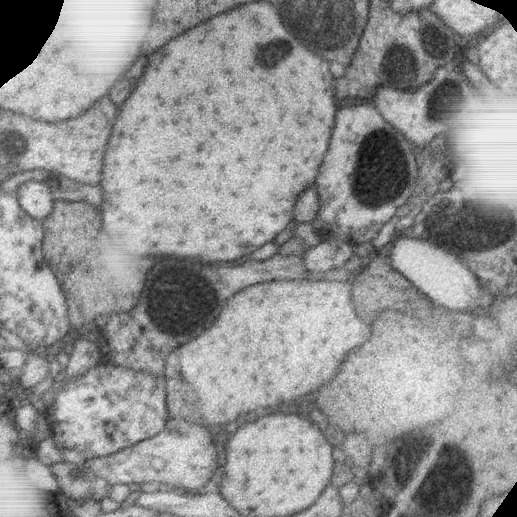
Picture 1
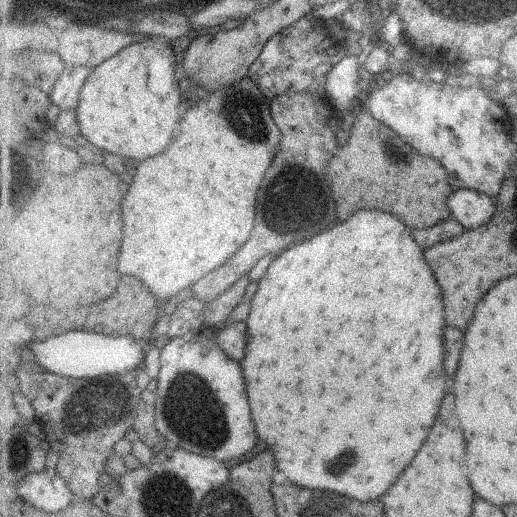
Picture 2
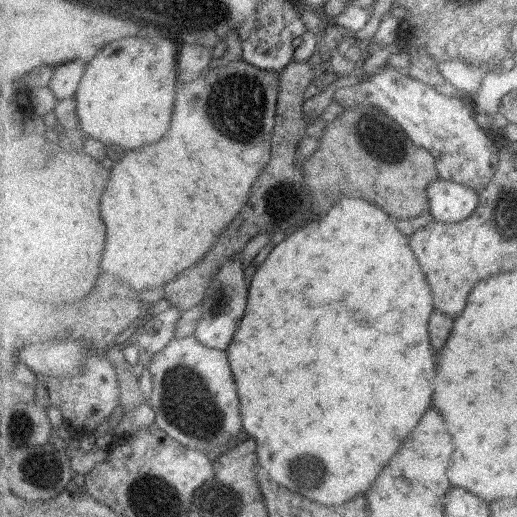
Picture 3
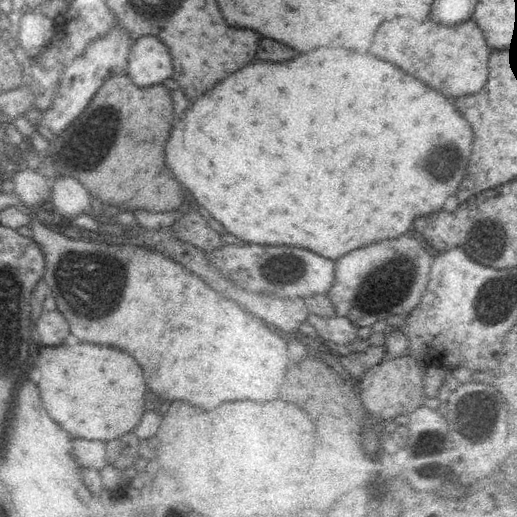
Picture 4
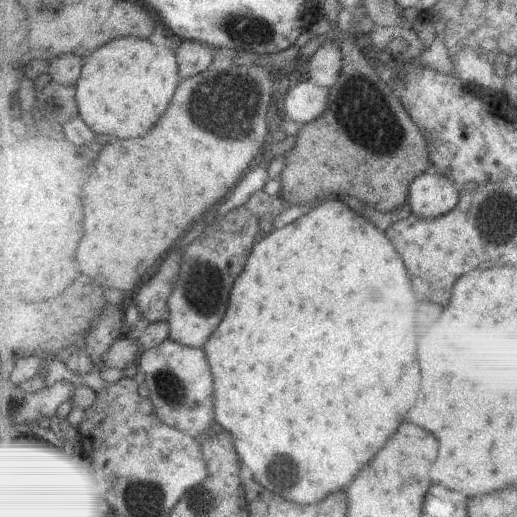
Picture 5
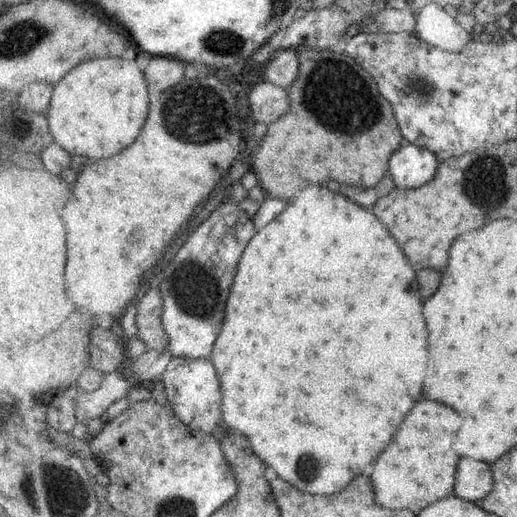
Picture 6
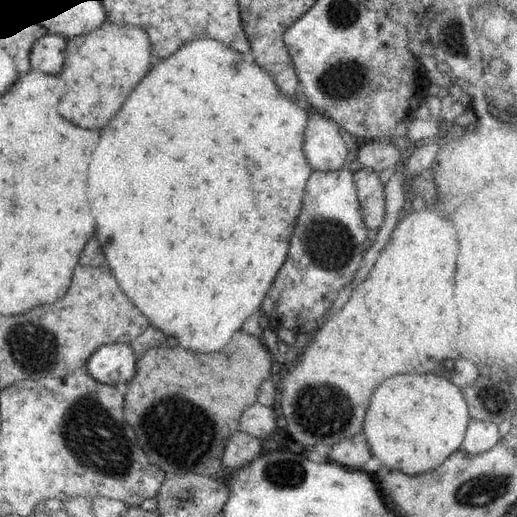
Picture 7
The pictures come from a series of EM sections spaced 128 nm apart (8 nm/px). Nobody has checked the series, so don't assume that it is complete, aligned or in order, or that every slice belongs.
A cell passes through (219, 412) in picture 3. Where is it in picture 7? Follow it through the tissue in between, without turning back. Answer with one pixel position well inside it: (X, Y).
(322, 144)

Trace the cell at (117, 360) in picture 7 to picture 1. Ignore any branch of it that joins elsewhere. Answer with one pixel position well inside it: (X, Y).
(34, 198)

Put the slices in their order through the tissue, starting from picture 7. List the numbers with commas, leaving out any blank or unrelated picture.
7, 6, 5, 4, 3, 2, 1

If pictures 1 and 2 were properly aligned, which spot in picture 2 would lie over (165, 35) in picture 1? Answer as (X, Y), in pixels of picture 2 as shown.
(449, 418)

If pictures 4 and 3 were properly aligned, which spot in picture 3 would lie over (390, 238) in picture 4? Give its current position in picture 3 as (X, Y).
(228, 407)

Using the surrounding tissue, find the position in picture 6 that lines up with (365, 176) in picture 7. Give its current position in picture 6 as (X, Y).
(147, 352)

